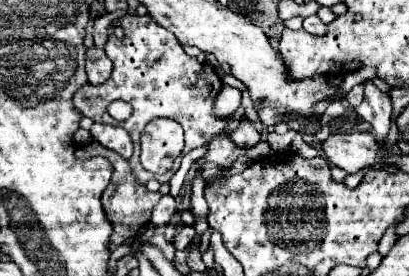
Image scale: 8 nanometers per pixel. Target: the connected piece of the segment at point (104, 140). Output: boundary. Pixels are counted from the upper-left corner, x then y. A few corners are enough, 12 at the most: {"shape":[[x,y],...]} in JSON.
{"shape":[[95,123],[91,137],[123,159],[133,153],[133,141],[123,127]]}

